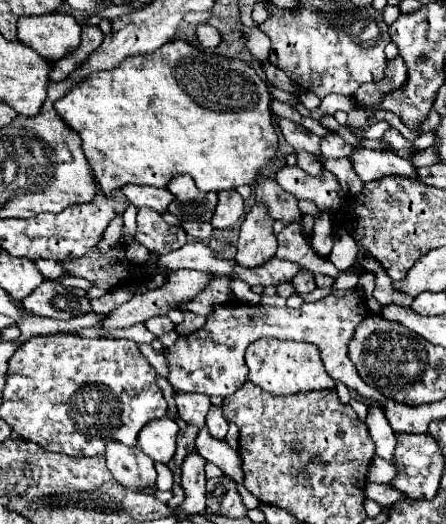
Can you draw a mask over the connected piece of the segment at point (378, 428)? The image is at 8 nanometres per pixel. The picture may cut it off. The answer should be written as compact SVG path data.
M370 407L366 425L368 425L370 437L376 445L376 455L386 461L392 461L394 447L396 447L396 435L394 435L388 419L384 417L384 411L380 407Z

